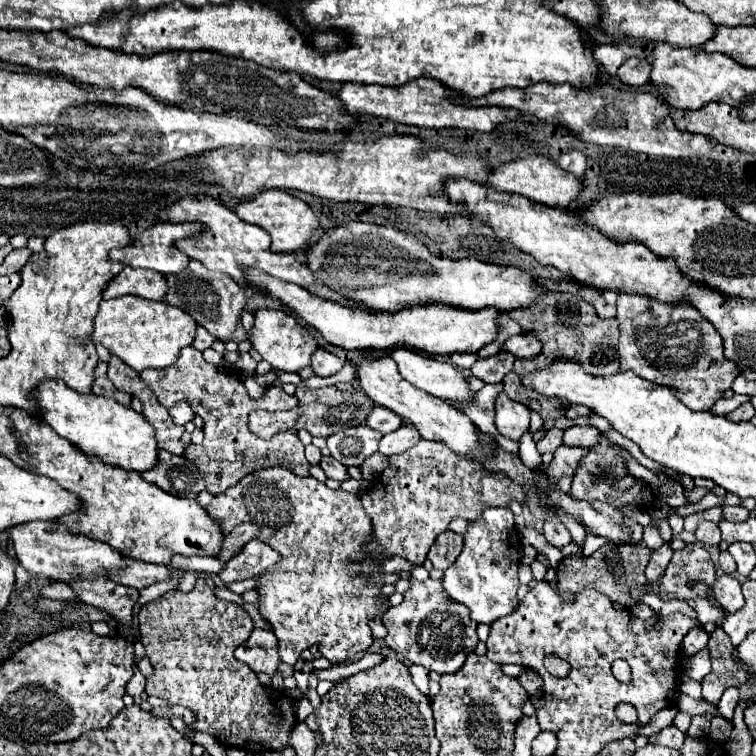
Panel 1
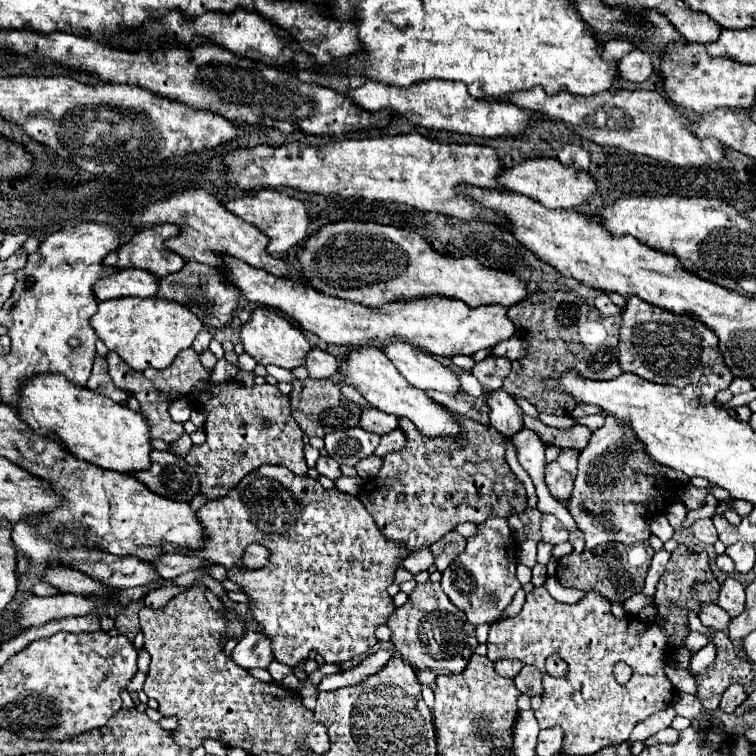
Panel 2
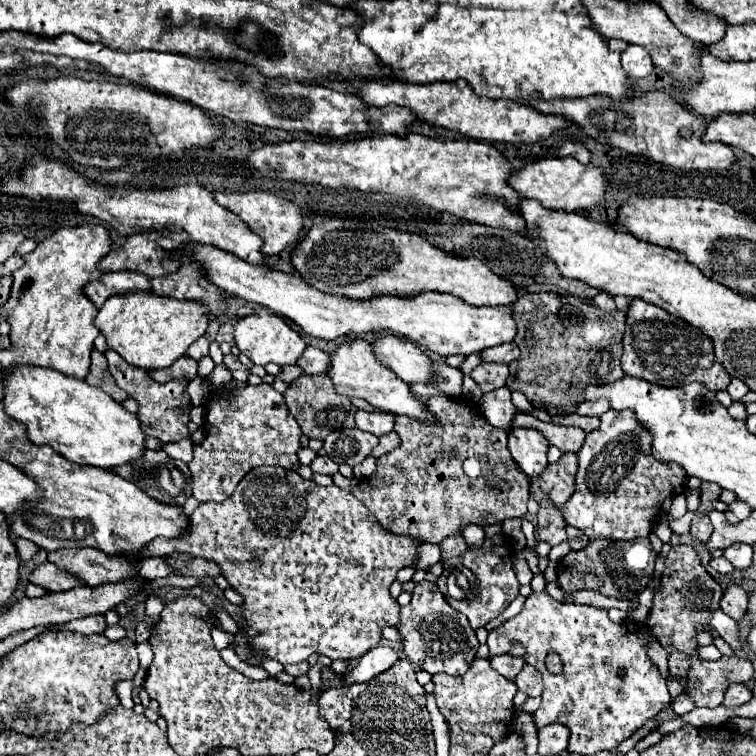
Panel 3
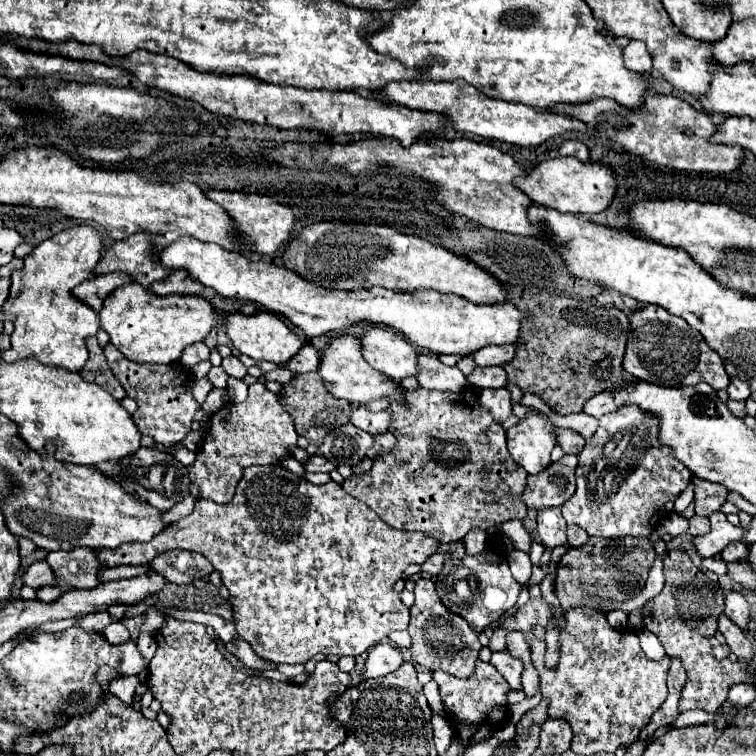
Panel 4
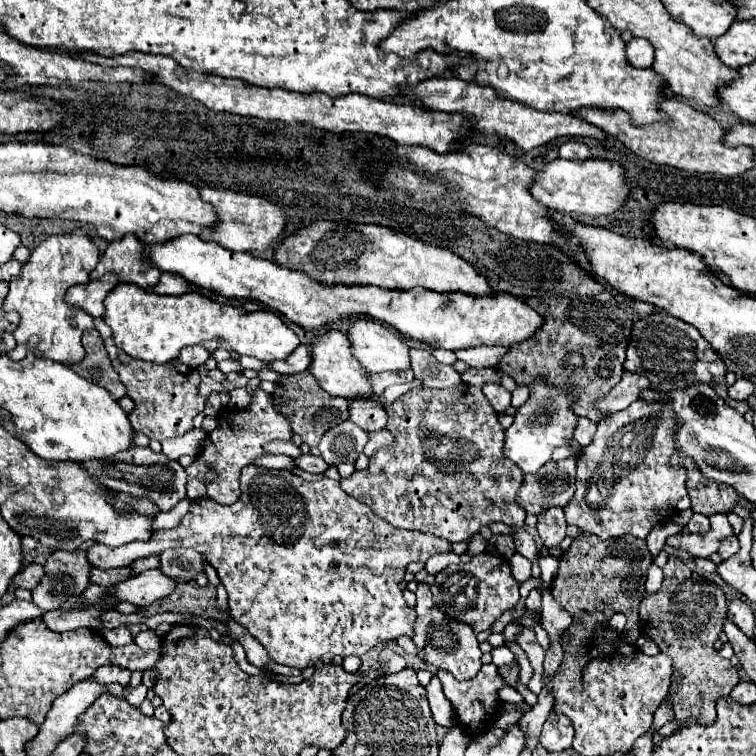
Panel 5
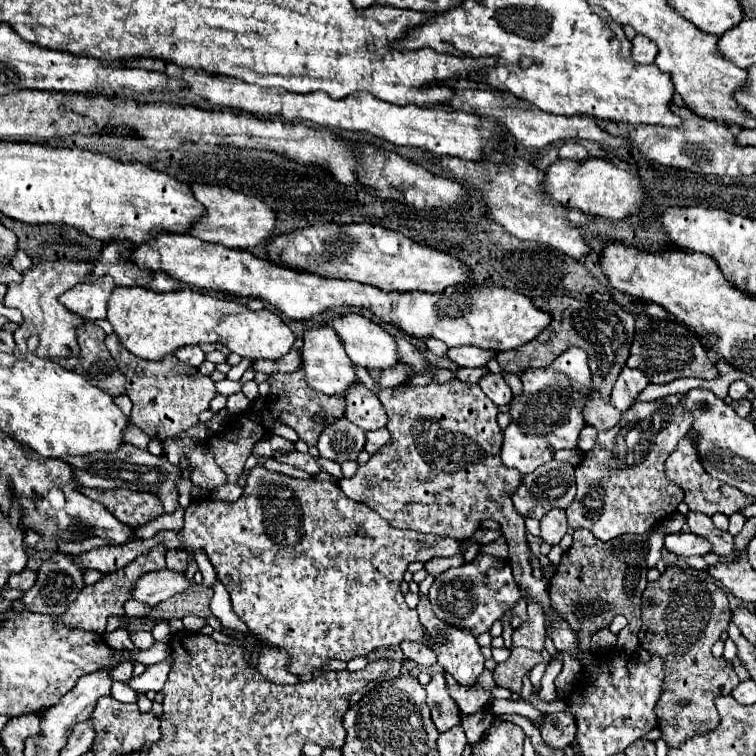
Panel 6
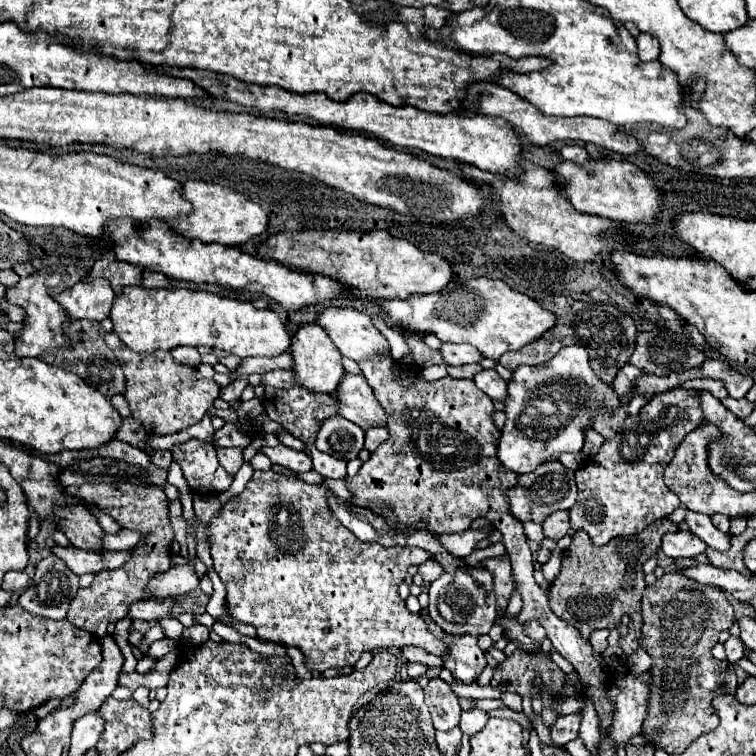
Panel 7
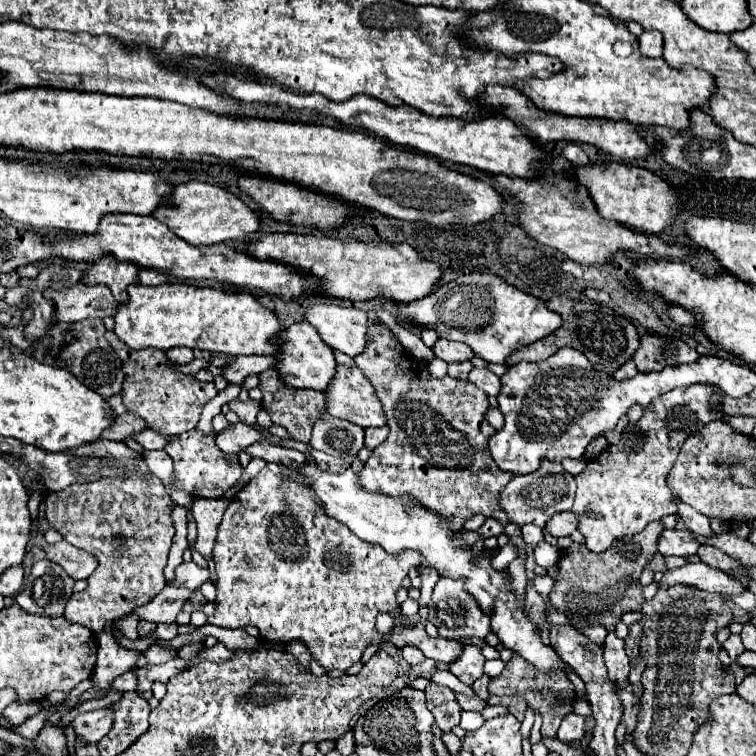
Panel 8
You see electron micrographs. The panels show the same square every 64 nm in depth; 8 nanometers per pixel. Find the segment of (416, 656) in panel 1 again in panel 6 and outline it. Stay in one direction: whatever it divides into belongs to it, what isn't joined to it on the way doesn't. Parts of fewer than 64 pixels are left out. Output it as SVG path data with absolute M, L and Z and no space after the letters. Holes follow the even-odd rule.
M420 596L420 602L418 602L416 612L420 616L420 622L422 622L424 630L426 630L424 646L428 646L438 656L438 664L446 672L450 672L456 678L456 682L460 682L460 684L474 684L476 682L476 676L484 670L484 656L480 652L480 646L476 642L476 636L468 628L456 628L456 626L444 624L432 612L432 604L430 604L428 596Z

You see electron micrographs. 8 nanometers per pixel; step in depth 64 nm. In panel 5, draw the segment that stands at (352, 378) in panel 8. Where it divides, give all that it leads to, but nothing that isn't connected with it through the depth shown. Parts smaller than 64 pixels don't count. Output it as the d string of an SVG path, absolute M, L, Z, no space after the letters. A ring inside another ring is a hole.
M372 398L372 400L348 400L350 420L366 432L376 432L386 428L386 410Z

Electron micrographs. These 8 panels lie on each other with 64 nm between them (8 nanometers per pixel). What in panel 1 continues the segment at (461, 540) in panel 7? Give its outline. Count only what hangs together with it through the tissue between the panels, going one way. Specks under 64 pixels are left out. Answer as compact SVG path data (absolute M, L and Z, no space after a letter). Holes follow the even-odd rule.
M264 468L244 476L238 484L216 496L208 506L208 514L218 518L224 528L224 548L220 550L220 560L228 562L246 542L254 538L282 554L282 560L274 568L258 576L258 594L262 618L272 624L276 636L280 638L280 658L284 664L294 666L302 650L310 648L312 644L318 646L321 656L334 664L352 660L356 654L370 648L372 632L368 620L378 616L376 600L384 598L380 586L370 584L370 576L382 574L374 568L374 562L382 558L364 552L364 544L370 540L370 518L360 506L358 494L346 492L342 488L330 490L324 482L318 482L312 476L302 478L284 468Z

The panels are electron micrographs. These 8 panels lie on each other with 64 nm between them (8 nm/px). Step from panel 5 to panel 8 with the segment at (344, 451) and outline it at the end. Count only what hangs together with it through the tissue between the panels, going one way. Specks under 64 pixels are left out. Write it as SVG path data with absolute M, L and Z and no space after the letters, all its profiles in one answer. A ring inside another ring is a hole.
M326 414L314 424L310 444L312 448L336 458L356 456L364 446L364 430L348 420Z

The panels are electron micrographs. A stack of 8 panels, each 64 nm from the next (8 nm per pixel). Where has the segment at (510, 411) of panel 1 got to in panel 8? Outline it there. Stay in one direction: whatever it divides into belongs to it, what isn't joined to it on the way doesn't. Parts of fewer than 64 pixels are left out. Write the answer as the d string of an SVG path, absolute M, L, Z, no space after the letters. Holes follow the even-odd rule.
M474 368L472 372L470 372L470 376L468 376L468 380L472 382L472 384L476 384L480 390L484 390L488 396L498 396L500 394L500 388L502 388L502 382L500 382L500 378L494 374L494 372L490 372L488 368Z

